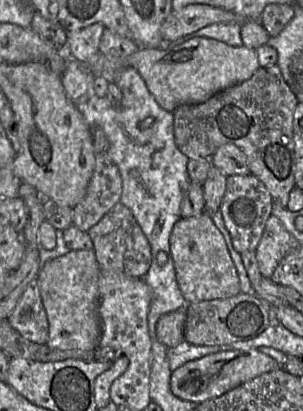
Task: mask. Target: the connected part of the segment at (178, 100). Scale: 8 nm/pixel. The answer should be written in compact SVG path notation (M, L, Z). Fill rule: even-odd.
M193 37L167 49L140 46L126 58L128 67L138 70L159 105L172 112L181 105L205 102L219 91L250 79L260 64L256 49L250 46Z

